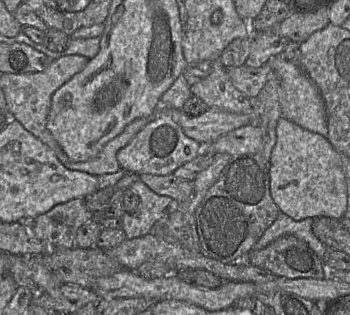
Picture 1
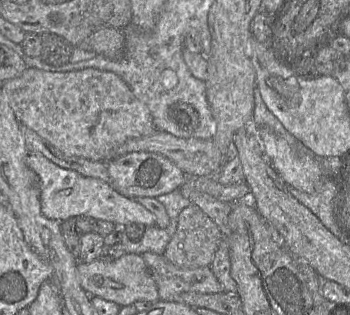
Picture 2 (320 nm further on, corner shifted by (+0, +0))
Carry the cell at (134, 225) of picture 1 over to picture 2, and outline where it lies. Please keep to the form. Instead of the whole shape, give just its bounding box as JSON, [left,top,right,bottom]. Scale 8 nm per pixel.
[120,219,177,256]

